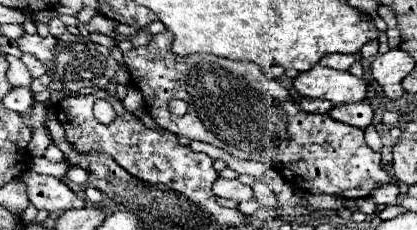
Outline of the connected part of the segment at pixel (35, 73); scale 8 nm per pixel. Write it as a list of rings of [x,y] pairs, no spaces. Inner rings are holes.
[[[24,54],[24,56],[22,56],[22,62],[26,64],[26,68],[28,68],[28,72],[30,72],[32,78],[38,78],[38,76],[42,76],[42,74],[46,72],[44,64],[42,64],[40,60],[36,60],[34,56],[30,56],[30,54]]]

